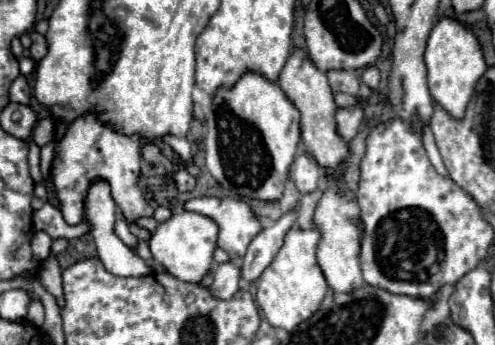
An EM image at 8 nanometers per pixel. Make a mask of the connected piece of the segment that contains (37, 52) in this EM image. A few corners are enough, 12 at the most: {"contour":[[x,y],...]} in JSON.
{"contour":[[30,33],[32,59],[40,61],[48,51],[46,37]]}

